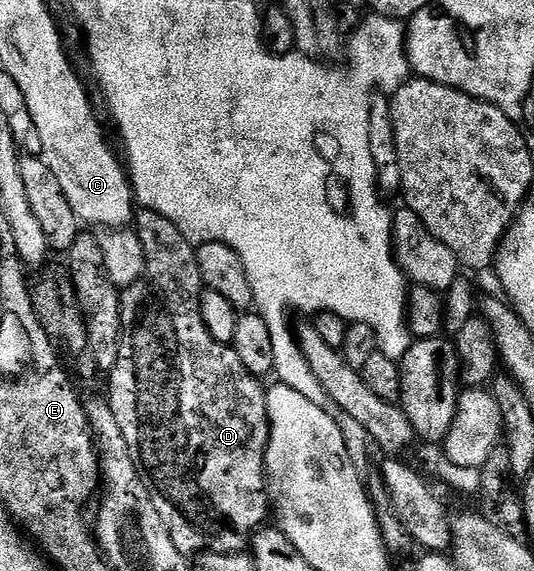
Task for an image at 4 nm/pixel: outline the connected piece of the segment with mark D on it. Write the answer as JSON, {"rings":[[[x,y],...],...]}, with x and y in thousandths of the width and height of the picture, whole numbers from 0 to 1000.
{"rings":[[[264,366],[255,375],[253,406],[268,426],[272,483],[253,494],[243,506],[227,513],[227,606],[223,608],[223,629],[215,636],[210,653],[200,660],[204,711],[215,727],[215,741],[223,741],[262,820],[275,830],[277,841],[285,844],[290,856],[290,848],[294,848],[296,858],[292,856],[292,862],[296,865],[301,862],[316,876],[290,876],[290,891],[298,895],[298,905],[305,909],[305,916],[320,937],[320,951],[328,951],[328,958],[335,958],[335,965],[348,972],[457,968],[468,960],[468,937],[479,933],[498,918],[496,904],[506,904],[507,898],[507,879],[496,834],[496,792],[504,781],[498,676],[478,657],[470,657],[470,650],[463,650],[463,643],[455,643],[448,622],[440,622],[434,602],[406,599],[382,569],[376,550],[380,494],[369,459],[369,438],[361,424],[346,417],[343,405],[335,405],[335,398],[328,398],[328,391],[320,391],[320,384],[305,384],[305,377],[281,366]]]}

